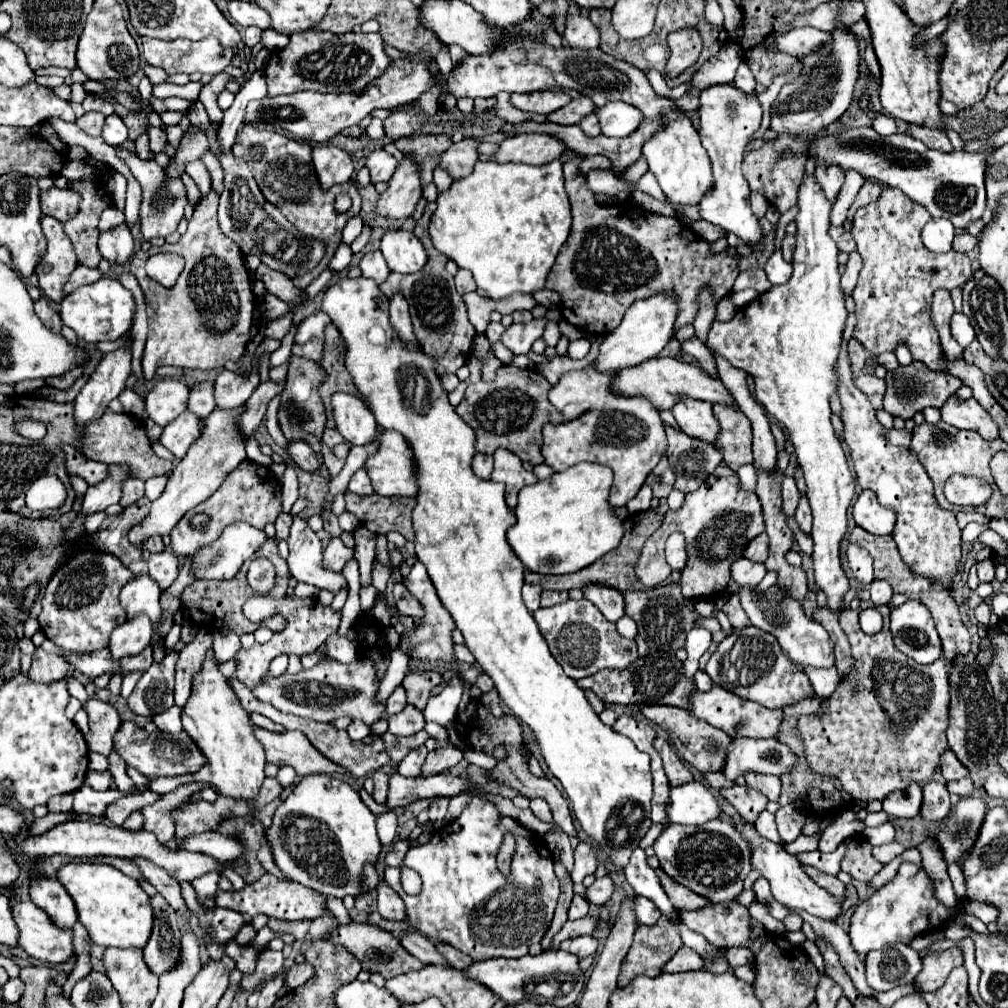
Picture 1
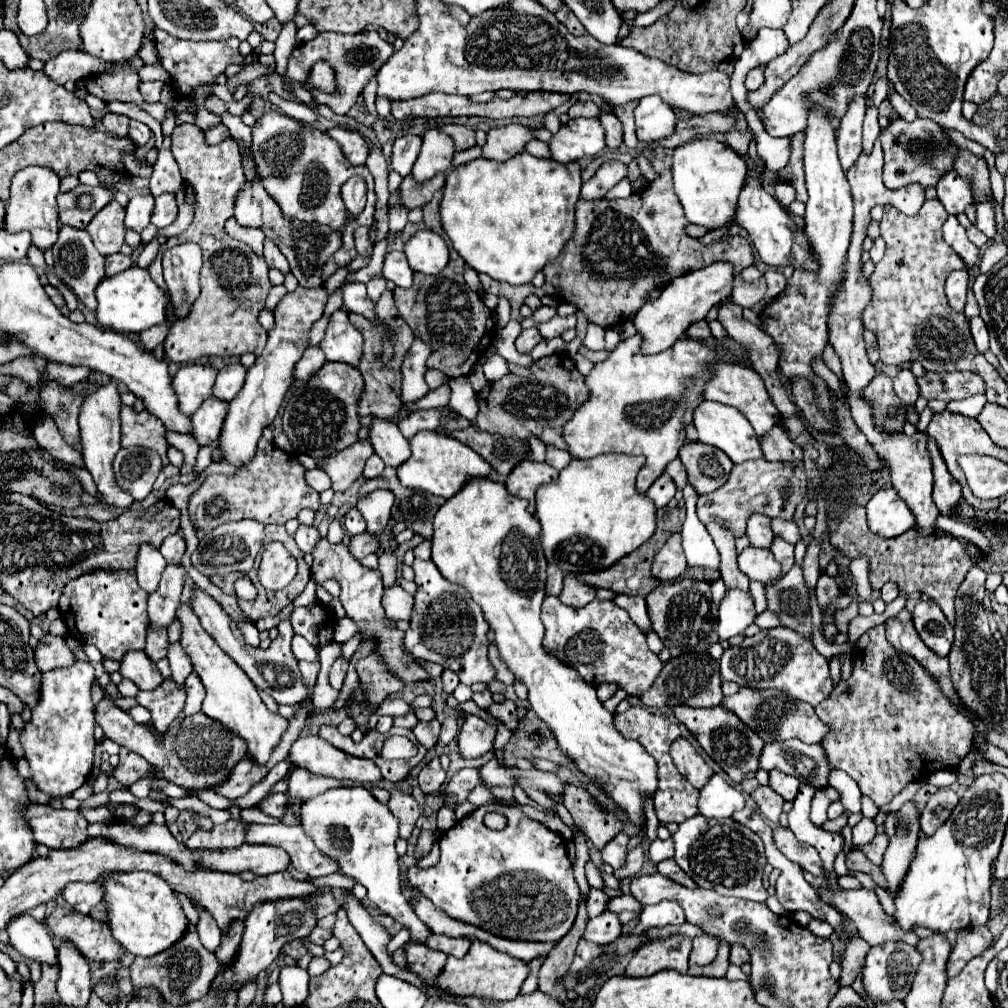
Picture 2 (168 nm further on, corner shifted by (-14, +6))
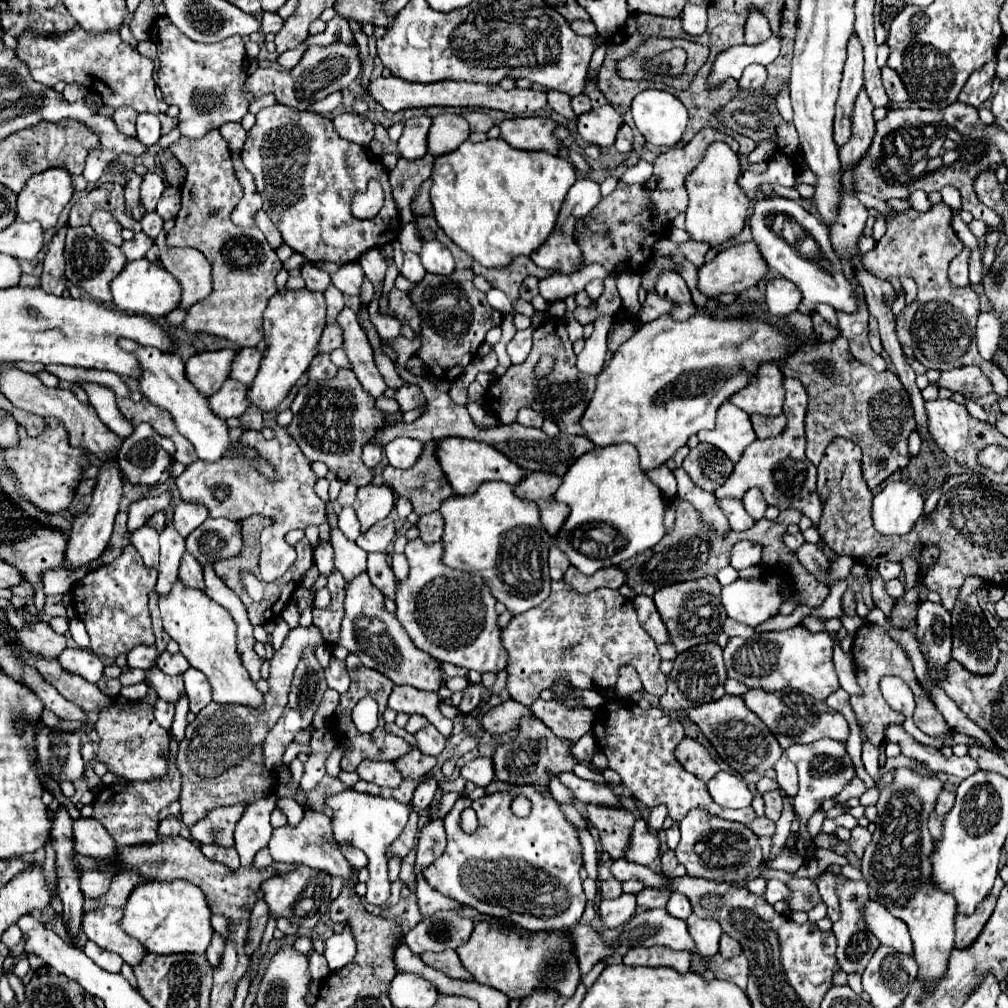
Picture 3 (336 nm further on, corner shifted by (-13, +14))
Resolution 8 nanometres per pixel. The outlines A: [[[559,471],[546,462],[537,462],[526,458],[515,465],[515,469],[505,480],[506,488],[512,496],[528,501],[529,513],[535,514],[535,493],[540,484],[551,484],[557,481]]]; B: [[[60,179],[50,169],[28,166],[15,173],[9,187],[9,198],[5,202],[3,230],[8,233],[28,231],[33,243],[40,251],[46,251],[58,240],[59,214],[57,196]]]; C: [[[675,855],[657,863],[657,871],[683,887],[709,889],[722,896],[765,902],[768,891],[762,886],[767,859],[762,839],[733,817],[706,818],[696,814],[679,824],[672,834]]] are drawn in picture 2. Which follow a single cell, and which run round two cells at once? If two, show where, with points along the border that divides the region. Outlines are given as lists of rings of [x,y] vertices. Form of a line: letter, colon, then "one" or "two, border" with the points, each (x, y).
A: one
B: one
C: two, border (674, 858), (675, 862), (693, 880), (696, 886)

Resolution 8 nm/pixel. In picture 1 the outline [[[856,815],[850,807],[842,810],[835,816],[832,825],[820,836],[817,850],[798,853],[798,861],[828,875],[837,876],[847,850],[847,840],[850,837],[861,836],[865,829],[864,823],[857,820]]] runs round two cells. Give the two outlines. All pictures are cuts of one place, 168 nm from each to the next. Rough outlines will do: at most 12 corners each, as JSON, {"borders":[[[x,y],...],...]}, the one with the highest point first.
{"borders":[[[849,807],[820,836],[817,850],[832,853],[865,827]],[[847,840],[832,853],[818,850],[798,853],[801,864],[837,876],[846,853]]]}

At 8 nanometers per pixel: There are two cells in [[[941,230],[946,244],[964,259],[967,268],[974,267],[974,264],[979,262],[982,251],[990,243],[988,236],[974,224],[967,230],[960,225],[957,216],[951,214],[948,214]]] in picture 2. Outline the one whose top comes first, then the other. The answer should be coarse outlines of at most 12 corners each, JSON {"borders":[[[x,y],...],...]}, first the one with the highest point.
{"borders":[[[948,214],[941,230],[946,244],[967,268],[982,251],[968,240],[957,216]],[[973,224],[967,237],[978,250],[983,251],[990,243],[988,236]]]}

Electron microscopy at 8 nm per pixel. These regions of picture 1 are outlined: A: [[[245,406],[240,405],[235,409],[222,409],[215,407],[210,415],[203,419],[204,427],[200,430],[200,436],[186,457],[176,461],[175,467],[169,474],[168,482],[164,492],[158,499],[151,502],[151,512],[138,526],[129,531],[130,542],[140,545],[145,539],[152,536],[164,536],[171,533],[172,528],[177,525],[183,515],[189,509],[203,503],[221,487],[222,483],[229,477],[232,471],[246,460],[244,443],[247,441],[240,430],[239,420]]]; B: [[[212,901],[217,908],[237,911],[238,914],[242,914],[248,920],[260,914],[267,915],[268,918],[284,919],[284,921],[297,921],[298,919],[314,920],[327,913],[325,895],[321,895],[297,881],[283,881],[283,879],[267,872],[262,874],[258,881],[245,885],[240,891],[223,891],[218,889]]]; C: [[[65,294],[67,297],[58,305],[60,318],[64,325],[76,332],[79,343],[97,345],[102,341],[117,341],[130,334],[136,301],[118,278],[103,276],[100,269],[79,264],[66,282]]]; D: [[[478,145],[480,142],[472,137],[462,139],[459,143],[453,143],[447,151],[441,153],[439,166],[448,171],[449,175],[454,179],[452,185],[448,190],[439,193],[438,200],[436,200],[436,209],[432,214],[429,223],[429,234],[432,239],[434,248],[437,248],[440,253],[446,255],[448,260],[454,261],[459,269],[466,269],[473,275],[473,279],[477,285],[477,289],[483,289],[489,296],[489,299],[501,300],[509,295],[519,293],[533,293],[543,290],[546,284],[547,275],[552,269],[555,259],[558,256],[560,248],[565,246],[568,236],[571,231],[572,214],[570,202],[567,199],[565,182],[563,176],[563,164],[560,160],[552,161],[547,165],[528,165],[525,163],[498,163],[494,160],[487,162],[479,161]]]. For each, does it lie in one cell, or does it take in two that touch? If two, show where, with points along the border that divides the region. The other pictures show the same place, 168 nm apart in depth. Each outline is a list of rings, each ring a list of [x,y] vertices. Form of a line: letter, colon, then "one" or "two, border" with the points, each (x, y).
A: one
B: one
C: two, border (103, 276), (98, 280), (78, 286), (67, 296)
D: two, border (478, 160), (468, 174), (454, 180)

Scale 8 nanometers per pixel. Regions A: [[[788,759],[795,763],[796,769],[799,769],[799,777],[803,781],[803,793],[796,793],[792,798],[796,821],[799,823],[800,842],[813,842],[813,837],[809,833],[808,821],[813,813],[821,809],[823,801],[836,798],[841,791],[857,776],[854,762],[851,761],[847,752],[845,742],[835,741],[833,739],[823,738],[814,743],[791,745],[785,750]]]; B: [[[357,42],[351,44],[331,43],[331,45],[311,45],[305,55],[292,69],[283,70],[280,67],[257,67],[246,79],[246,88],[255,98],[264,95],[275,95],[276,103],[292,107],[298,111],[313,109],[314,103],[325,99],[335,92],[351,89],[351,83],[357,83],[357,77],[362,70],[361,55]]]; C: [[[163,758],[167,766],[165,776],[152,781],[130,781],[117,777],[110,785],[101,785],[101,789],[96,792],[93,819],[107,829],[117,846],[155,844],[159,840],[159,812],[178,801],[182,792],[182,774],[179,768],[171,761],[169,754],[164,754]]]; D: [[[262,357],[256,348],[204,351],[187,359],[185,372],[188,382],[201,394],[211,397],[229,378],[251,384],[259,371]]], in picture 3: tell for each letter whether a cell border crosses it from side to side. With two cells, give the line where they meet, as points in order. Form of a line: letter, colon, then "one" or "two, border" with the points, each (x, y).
A: one
B: one
C: one
D: two, border (238, 349), (232, 360), (230, 377)

